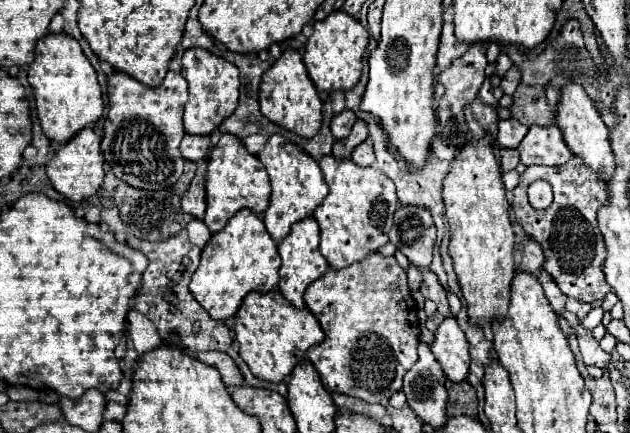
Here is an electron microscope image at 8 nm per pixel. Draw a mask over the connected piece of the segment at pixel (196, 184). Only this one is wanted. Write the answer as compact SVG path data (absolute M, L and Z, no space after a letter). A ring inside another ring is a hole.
M198 172L188 188L188 192L182 198L182 208L184 212L196 216L196 218L204 218L206 212L206 188L204 188L204 174Z

